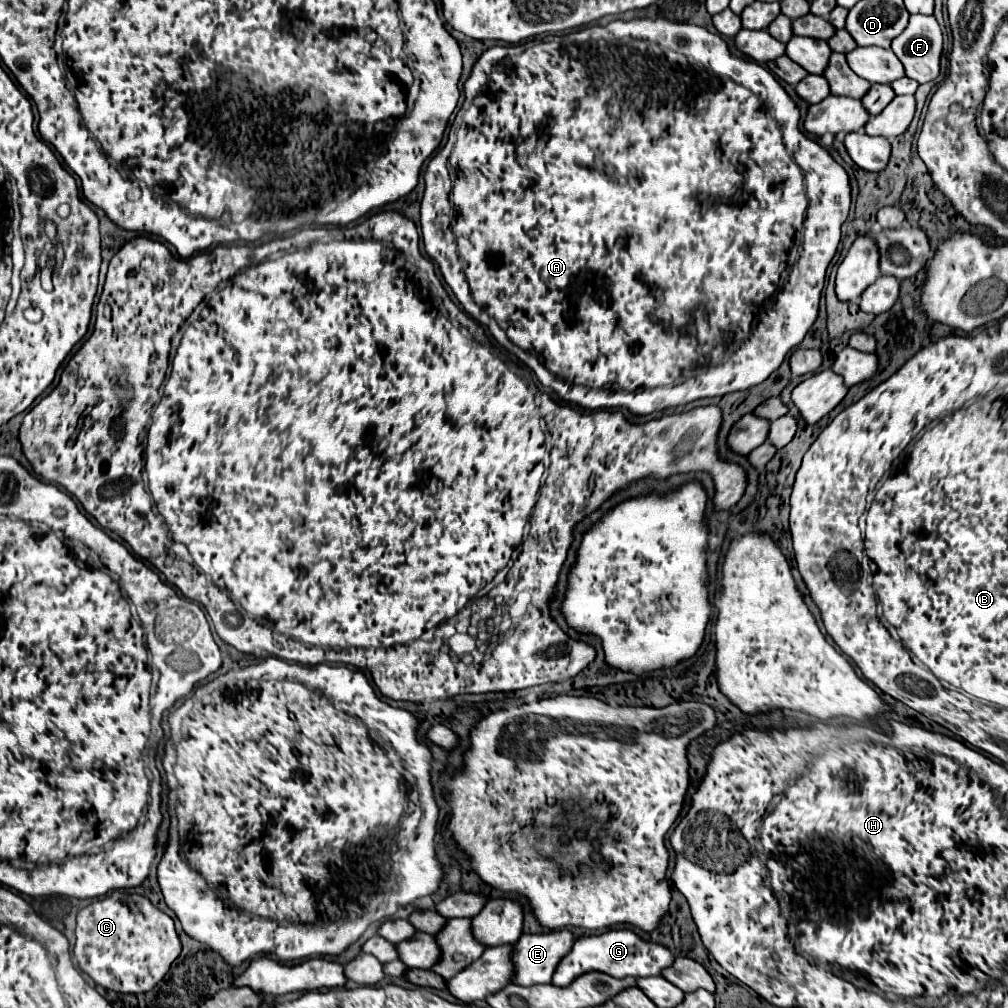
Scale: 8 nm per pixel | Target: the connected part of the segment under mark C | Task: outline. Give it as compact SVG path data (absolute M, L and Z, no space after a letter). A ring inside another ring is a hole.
M112 892L94 900L76 916L74 956L78 966L96 984L114 992L140 994L152 990L170 970L180 950L174 920L140 894Z

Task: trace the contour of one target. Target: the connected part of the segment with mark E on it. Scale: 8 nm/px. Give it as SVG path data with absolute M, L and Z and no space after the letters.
M566 928L542 932L542 934L522 934L516 942L516 974L514 980L520 986L546 984L560 960L572 950L574 934Z

